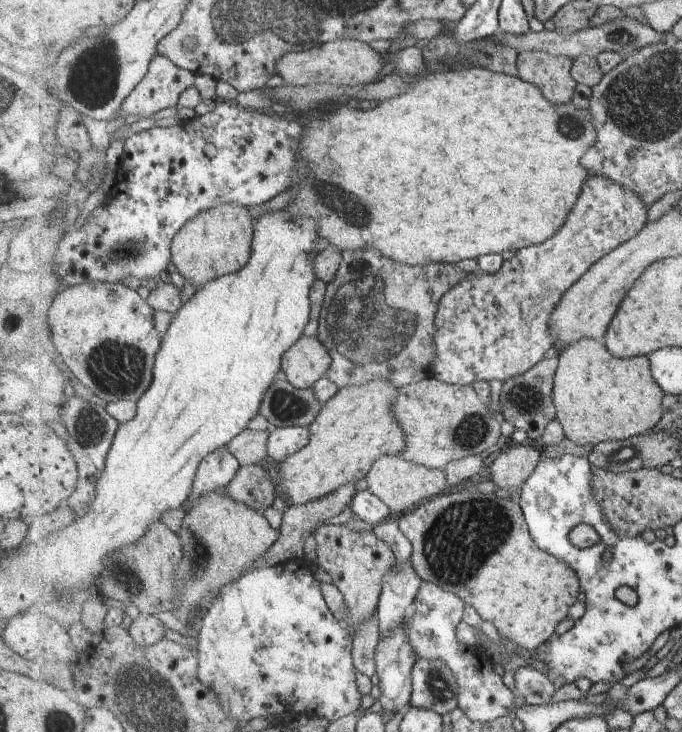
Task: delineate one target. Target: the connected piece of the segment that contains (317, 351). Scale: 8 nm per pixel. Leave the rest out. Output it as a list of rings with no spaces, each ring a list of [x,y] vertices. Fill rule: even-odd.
[[[303,335],[283,355],[286,380],[300,389],[314,387],[333,365],[329,349],[318,336]]]

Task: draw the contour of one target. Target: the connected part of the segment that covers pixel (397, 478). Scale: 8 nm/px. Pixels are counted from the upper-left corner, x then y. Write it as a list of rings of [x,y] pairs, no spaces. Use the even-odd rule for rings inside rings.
[[[403,453],[378,458],[366,479],[367,489],[382,498],[393,513],[411,510],[411,506],[415,506],[427,498],[438,497],[449,486],[448,474],[444,469],[430,469],[428,466],[411,462],[405,458]]]

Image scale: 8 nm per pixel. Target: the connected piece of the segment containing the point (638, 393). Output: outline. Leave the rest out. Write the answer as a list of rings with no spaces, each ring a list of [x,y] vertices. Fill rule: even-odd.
[[[587,337],[571,343],[559,358],[552,396],[557,409],[557,419],[561,421],[567,438],[575,444],[585,447],[605,441],[630,439],[659,427],[659,421],[663,418],[663,398],[666,392],[655,380],[650,356],[621,358],[609,350],[605,340]]]

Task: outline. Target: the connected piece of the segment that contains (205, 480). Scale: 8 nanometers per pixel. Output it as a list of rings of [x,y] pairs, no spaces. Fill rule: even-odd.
[[[225,445],[219,447],[214,453],[206,456],[199,467],[194,489],[192,490],[192,500],[197,500],[202,494],[227,487],[235,478],[240,467],[239,459]]]

